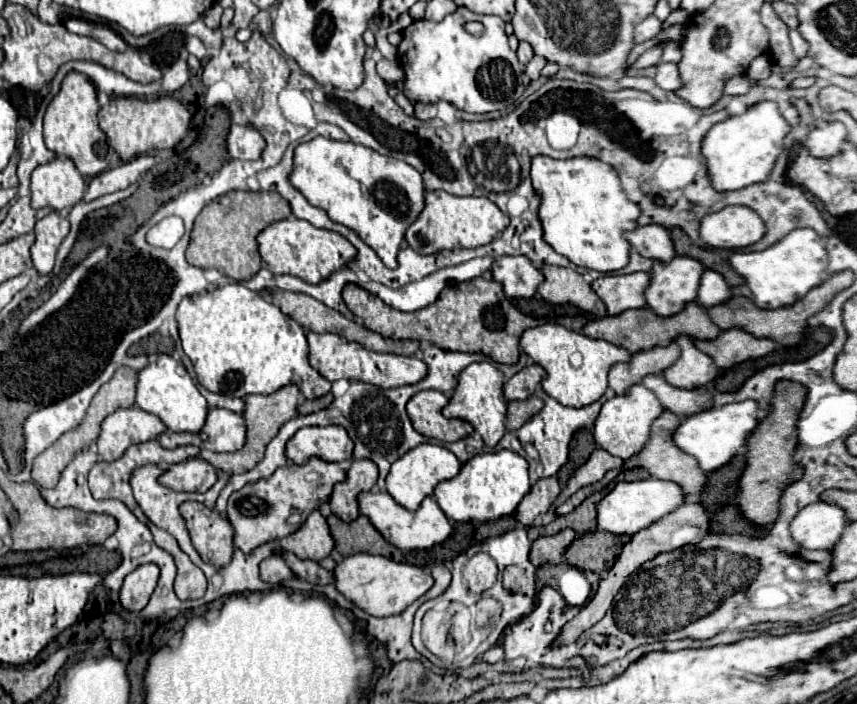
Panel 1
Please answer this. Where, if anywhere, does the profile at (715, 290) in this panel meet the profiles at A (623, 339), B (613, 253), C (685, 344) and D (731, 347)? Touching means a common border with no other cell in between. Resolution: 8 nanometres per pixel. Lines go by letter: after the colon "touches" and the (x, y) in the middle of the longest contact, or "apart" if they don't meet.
A: touches (700, 305)
B: apart
C: apart
D: apart

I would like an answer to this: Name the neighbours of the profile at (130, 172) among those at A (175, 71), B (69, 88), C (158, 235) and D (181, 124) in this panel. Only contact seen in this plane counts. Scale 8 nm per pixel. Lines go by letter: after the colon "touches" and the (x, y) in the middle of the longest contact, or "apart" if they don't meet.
A: apart
B: touches (100, 173)
C: apart
D: touches (136, 157)

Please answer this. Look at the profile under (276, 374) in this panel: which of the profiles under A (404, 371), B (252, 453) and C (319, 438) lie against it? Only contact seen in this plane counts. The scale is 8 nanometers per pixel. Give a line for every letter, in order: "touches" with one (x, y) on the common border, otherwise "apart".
A: touches (311, 365)
B: touches (275, 391)
C: apart

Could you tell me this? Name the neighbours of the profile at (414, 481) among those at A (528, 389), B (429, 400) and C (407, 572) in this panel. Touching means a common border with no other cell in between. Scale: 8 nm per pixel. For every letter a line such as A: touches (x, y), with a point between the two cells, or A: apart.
A: apart
B: touches (435, 441)
C: apart

